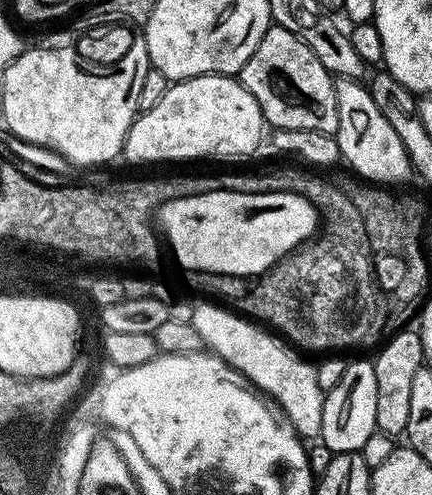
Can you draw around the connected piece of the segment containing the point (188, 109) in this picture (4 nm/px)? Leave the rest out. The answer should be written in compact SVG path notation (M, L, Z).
M201 75L175 82L150 111L139 114L126 134L124 159L130 163L162 163L165 159L226 159L229 155L250 155L262 139L262 110L244 89L244 85L228 75Z

